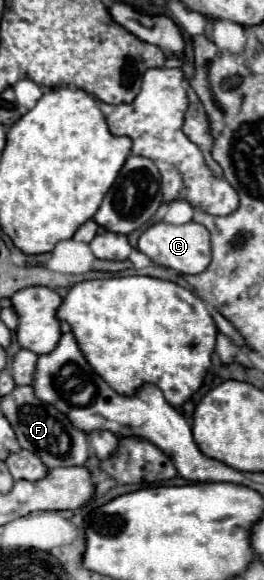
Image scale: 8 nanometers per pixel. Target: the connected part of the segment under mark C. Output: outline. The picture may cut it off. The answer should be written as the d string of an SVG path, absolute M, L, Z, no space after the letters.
M195 221L185 225L167 225L167 223L155 223L151 225L141 237L139 237L139 251L143 251L155 265L171 267L177 273L185 275L197 275L207 269L211 263L211 241L209 231L203 225L197 225Z

